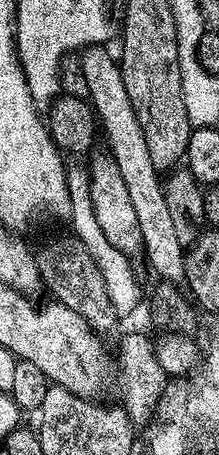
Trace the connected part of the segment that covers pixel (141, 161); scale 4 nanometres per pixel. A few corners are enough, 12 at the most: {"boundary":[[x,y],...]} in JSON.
{"boundary":[[104,44],[79,51],[102,136],[118,164],[148,262],[184,276],[161,175]]}

